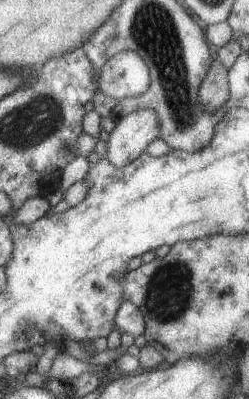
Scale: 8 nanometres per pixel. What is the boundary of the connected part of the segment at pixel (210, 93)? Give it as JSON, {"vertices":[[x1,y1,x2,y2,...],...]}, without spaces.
{"vertices":[[211,60,201,84,199,84,199,102,203,102,203,108,211,114,219,106,224,106,229,98,228,89,229,70,217,60]]}

